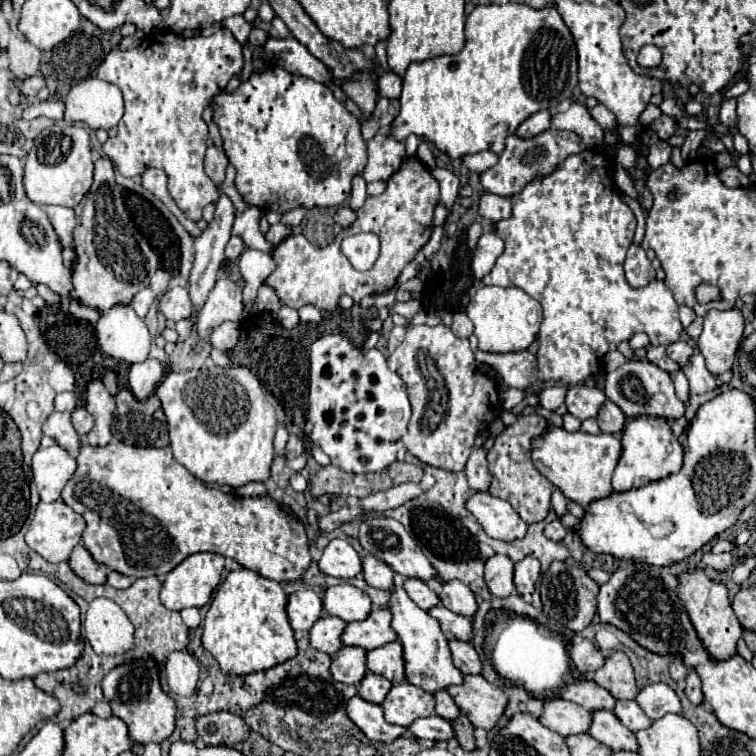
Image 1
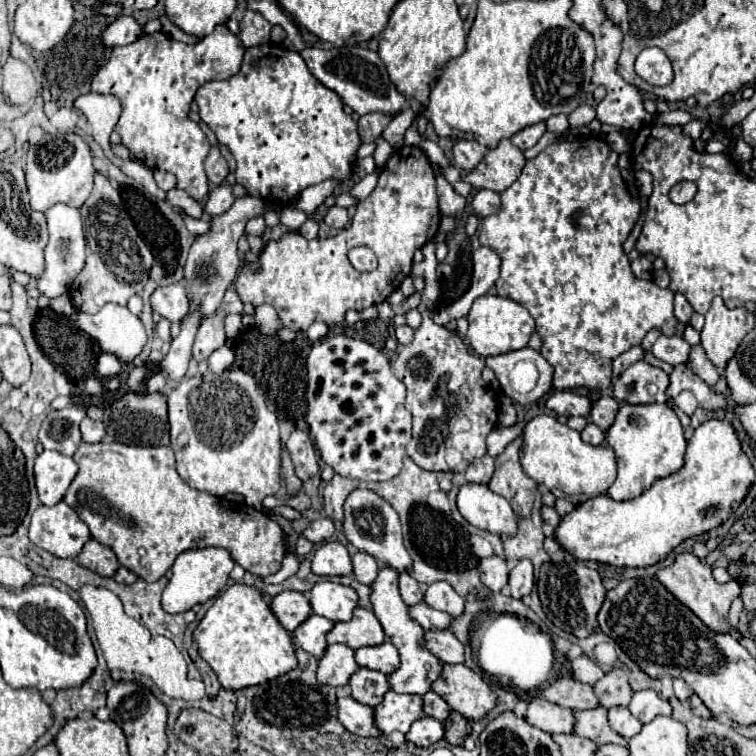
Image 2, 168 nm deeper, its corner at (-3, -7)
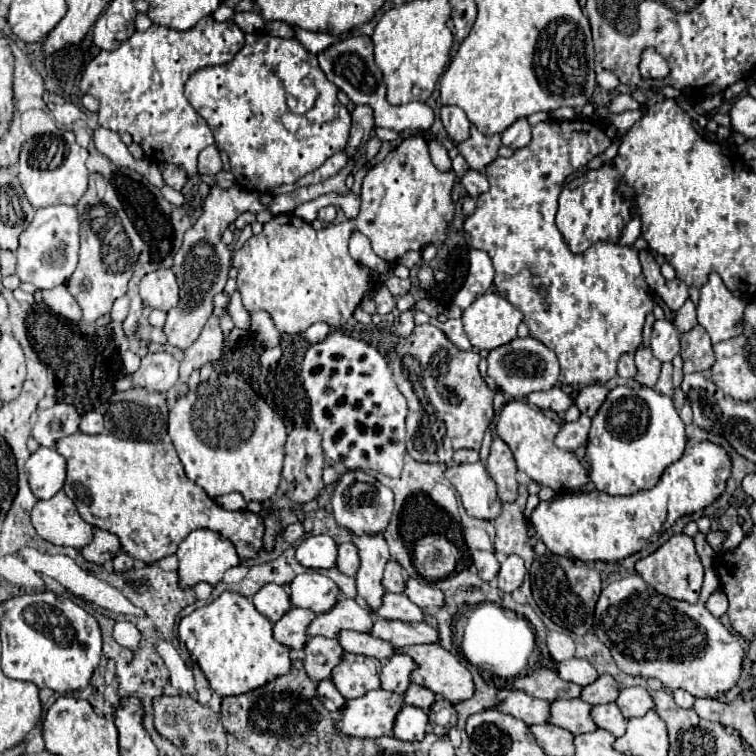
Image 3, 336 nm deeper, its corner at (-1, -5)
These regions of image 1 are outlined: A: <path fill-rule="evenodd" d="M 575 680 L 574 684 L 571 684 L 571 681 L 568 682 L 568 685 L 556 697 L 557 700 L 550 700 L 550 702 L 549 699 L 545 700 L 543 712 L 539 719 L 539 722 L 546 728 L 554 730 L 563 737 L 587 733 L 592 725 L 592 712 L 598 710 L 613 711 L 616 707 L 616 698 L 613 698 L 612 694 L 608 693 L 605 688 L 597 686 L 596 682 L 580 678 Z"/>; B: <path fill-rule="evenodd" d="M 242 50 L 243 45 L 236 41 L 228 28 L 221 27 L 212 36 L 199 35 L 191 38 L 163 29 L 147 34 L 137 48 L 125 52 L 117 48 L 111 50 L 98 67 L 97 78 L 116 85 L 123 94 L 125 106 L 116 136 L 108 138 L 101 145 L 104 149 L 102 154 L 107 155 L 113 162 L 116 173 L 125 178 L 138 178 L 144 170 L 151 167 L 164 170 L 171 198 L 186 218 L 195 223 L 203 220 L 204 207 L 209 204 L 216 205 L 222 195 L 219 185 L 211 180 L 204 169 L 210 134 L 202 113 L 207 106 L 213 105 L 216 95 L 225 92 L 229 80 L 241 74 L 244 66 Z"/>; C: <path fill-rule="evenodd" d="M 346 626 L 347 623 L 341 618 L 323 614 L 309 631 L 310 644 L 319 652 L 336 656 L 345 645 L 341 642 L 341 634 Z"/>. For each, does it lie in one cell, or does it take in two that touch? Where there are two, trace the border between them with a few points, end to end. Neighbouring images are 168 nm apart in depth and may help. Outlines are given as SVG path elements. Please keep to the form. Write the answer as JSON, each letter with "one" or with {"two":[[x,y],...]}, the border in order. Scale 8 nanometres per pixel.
{"A":{"two":[[559,696],[573,701],[591,712]]},"B":"one","C":"one"}

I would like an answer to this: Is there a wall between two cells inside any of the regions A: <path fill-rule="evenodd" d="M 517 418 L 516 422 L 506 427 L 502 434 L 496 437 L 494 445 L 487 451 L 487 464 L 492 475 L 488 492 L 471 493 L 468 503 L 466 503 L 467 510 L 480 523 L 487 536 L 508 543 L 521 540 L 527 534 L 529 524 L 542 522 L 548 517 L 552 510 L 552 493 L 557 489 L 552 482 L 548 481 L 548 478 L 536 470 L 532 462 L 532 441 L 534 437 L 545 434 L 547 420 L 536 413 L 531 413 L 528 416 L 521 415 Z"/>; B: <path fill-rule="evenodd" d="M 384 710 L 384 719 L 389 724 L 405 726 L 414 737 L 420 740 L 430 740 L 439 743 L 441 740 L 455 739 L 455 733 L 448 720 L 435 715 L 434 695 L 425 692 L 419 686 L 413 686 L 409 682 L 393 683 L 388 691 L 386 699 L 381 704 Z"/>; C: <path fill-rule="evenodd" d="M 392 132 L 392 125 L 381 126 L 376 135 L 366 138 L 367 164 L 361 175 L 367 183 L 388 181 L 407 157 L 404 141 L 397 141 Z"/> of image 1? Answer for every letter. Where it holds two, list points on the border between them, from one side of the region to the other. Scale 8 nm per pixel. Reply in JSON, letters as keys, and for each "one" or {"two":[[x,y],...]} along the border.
{"A":{"two":[[487,492],[505,499],[528,524]]},"B":{"two":[[434,715],[417,717],[407,727]]},"C":"one"}

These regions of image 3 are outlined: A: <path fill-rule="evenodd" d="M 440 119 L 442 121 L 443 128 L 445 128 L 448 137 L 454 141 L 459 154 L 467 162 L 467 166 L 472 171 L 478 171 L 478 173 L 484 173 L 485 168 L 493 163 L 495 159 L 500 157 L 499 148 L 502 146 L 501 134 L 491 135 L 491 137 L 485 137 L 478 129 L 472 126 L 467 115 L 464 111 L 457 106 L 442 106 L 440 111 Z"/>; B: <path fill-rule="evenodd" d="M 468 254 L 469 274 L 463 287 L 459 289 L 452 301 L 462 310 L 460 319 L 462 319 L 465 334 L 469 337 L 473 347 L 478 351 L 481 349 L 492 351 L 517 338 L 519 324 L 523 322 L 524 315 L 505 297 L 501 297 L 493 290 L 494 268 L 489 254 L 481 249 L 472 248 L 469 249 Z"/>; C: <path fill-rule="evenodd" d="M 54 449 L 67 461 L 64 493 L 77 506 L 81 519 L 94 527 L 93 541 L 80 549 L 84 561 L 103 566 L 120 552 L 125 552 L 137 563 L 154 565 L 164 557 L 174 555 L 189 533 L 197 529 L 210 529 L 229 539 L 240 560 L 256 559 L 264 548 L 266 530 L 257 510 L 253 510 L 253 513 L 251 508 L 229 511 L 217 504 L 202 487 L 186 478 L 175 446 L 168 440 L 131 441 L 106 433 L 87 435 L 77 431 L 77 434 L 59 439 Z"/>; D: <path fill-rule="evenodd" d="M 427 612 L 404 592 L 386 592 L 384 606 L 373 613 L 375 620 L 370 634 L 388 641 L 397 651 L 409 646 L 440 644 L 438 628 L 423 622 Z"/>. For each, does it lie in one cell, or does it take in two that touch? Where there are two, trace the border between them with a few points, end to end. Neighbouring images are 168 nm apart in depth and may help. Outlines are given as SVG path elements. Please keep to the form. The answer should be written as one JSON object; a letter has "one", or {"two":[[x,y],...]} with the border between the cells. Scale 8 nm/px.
{"A":{"two":[[471,125],[468,137],[456,146]]},"B":{"two":[[492,289],[486,290],[462,310]]},"C":{"two":[[94,528],[98,527],[112,532],[119,541],[121,551]]},"D":{"two":[[375,618],[399,620],[422,622]]}}

